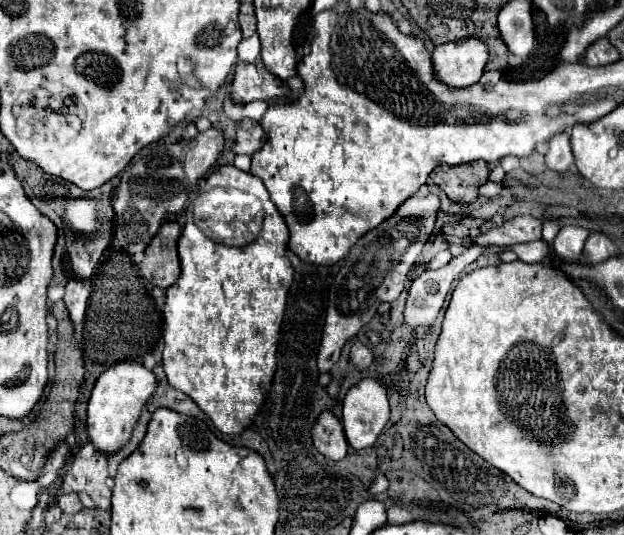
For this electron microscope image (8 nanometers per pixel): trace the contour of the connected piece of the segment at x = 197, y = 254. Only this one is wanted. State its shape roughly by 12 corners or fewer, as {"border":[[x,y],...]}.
{"border":[[232,164],[260,198],[246,246],[186,214],[162,366],[224,434],[260,410],[294,280],[288,226]]}

